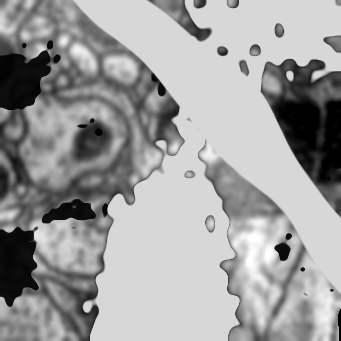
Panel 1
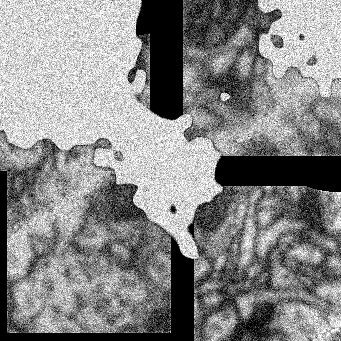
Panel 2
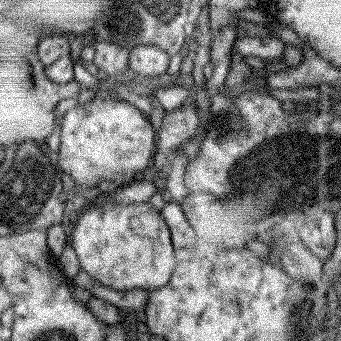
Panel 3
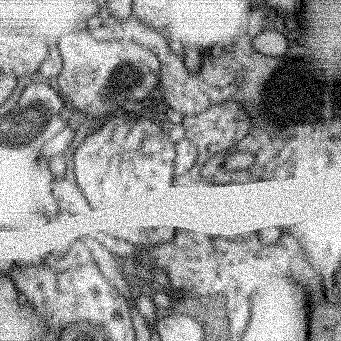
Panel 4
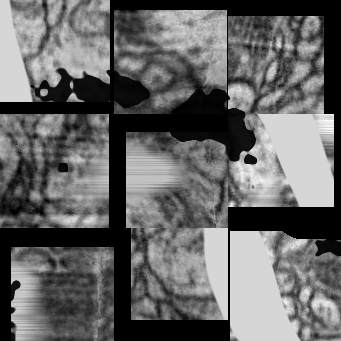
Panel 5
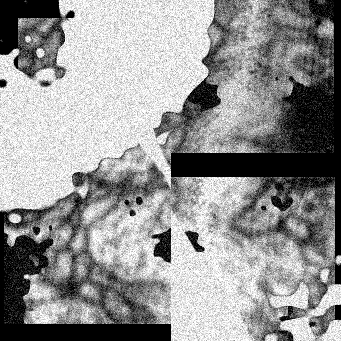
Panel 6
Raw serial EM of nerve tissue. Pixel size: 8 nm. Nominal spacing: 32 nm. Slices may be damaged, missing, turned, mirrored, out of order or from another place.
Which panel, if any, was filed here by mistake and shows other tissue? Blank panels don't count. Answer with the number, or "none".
none

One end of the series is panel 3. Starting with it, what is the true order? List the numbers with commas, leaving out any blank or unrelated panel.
3, 2, 6, 5, 1, 4

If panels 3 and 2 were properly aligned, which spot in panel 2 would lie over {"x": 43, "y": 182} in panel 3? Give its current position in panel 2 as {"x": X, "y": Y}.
{"x": 237, "y": 5}

